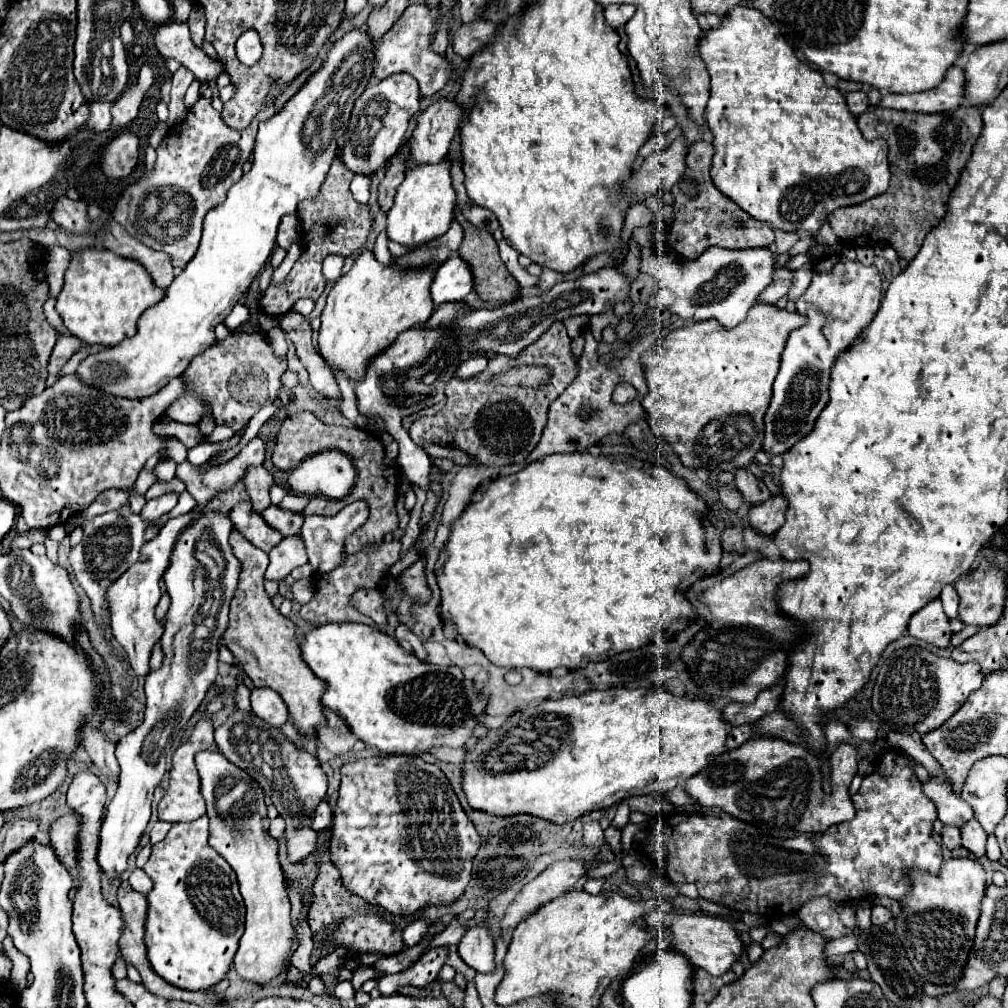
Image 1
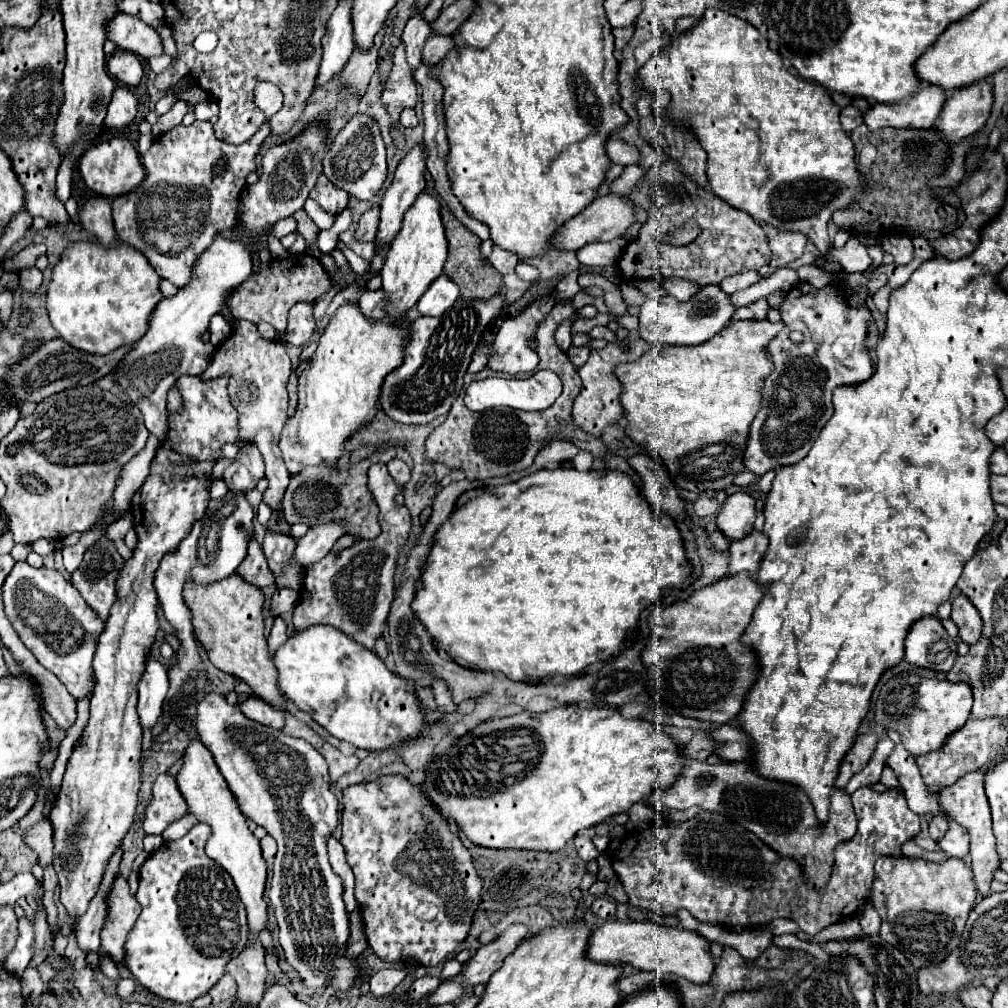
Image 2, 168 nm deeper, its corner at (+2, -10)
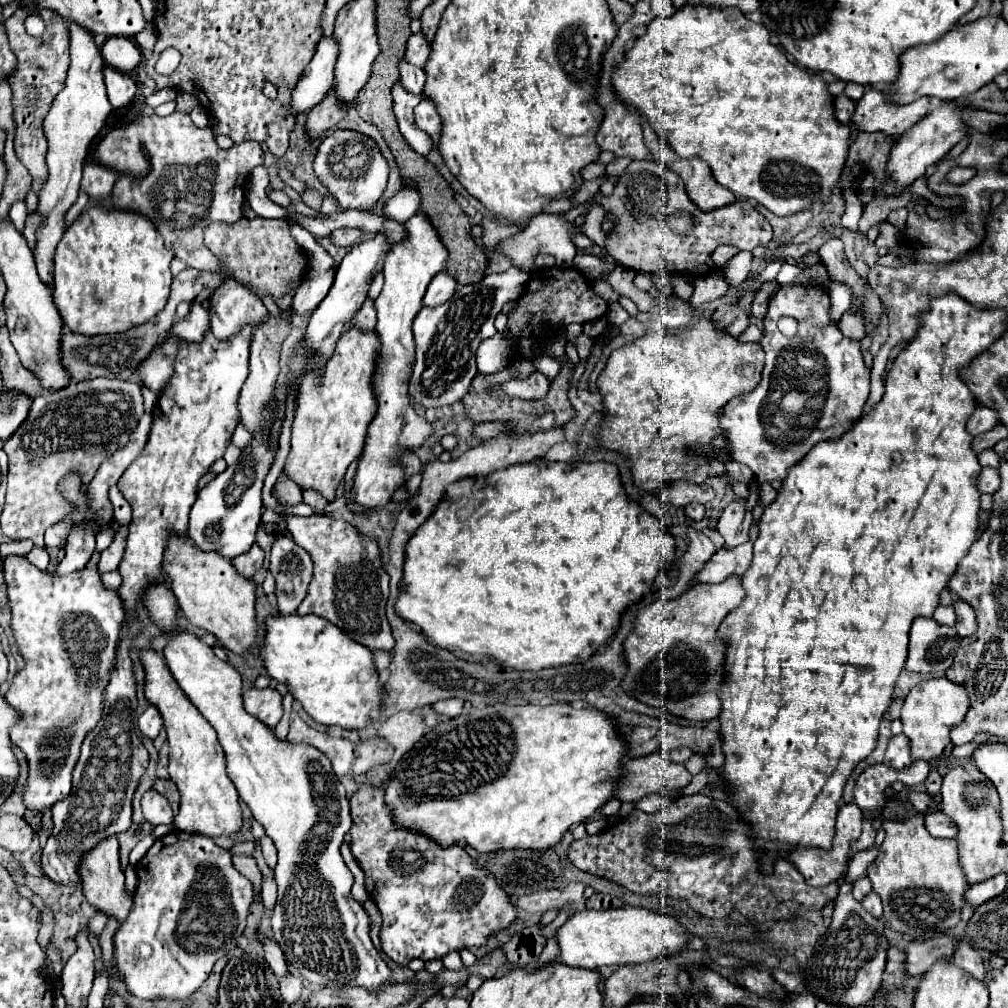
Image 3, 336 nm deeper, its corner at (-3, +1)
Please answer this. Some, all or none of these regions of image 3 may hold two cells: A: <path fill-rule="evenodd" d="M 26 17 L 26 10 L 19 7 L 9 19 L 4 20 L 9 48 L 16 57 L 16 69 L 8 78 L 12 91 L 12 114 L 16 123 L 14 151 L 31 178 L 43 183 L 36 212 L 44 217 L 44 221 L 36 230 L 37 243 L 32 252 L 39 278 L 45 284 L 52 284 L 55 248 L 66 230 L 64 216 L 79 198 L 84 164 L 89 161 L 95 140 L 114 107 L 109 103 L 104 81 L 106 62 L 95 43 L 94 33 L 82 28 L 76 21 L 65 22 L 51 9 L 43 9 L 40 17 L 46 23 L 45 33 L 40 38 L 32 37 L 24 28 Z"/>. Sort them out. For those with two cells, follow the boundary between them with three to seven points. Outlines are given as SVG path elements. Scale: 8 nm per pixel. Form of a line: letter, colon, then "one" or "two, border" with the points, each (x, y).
A: two, border (67, 23), (69, 63), (65, 84), (42, 120), (47, 142), (47, 176), (43, 183)

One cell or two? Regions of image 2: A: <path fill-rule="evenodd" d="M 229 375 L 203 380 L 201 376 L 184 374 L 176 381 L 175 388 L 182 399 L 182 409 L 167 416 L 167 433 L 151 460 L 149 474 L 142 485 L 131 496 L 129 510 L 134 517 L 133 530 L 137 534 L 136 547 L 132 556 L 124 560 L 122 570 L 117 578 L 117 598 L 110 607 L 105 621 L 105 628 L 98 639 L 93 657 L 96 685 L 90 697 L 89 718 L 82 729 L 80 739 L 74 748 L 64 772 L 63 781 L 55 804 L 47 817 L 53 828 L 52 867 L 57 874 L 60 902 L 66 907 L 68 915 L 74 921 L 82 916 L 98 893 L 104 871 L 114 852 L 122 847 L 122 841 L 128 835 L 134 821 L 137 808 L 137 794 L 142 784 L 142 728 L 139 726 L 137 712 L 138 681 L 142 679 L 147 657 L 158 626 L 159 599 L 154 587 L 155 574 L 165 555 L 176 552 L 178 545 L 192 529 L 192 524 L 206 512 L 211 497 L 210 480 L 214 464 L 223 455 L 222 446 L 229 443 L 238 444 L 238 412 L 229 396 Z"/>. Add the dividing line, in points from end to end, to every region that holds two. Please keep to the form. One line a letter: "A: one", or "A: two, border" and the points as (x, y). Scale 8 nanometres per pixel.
A: one

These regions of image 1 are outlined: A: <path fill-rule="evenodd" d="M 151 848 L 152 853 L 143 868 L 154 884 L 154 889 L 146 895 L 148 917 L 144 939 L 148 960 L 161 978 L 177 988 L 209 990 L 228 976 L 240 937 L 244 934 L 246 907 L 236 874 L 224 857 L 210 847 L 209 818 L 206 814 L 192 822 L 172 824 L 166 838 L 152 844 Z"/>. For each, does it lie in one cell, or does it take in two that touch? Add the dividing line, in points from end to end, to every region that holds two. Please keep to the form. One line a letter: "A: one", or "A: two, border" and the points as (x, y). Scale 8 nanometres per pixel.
A: one

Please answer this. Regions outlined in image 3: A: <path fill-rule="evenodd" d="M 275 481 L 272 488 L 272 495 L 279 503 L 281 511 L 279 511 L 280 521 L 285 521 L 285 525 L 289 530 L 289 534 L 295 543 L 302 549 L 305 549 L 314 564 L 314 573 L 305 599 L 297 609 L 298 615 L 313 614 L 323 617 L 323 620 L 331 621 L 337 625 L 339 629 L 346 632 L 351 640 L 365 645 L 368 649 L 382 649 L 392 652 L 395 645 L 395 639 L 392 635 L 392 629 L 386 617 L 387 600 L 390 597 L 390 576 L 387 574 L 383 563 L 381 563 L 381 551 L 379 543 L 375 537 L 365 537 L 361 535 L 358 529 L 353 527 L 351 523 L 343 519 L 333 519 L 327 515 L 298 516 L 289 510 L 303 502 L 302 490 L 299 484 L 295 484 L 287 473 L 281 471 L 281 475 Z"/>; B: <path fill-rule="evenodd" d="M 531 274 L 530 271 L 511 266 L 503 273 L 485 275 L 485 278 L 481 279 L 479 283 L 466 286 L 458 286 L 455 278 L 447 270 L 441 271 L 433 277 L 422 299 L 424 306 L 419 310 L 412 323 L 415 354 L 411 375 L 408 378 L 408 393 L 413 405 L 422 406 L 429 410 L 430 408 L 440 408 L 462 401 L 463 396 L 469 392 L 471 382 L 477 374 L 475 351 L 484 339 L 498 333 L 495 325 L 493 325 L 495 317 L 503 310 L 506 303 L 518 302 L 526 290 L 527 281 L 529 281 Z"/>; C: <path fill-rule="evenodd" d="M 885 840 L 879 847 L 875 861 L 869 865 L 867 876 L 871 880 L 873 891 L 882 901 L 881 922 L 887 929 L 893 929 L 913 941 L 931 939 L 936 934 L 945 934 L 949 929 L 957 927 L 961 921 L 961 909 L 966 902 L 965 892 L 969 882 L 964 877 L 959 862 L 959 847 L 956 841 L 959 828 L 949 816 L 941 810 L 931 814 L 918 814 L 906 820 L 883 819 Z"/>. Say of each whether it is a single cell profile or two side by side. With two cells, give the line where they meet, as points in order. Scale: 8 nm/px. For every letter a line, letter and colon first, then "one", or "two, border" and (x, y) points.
A: one
B: two, border (457, 285), (450, 297), (440, 304), (436, 306), (423, 306)
C: two, border (924, 816), (924, 826), (930, 834), (936, 837), (955, 838)

